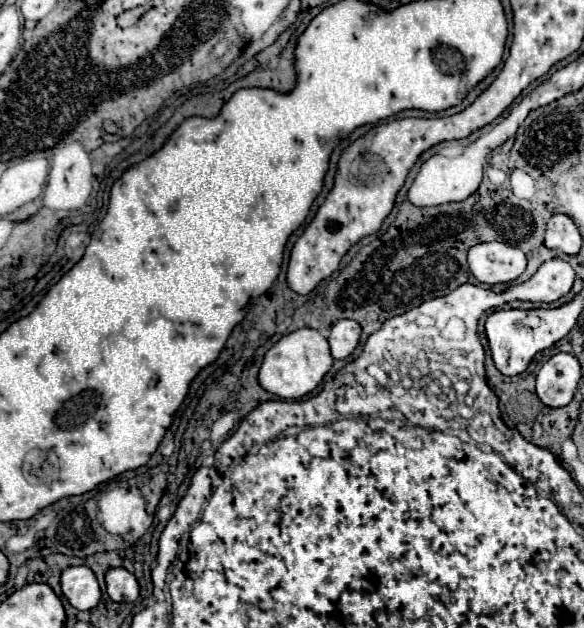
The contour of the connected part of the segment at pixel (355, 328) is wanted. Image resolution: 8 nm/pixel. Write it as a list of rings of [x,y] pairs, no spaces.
[[[339,320],[331,326],[329,332],[329,346],[331,346],[331,356],[333,358],[347,358],[355,346],[359,344],[359,334],[361,326],[353,320]]]

